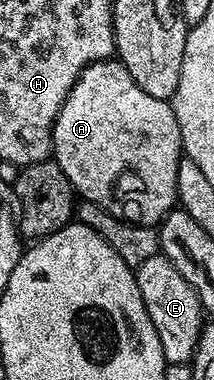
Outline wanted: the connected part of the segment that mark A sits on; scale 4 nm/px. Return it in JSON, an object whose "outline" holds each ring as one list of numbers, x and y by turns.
{"outline":[[116,58,95,62,77,76,53,127,51,156,81,200,95,202,121,220,157,226,177,204,177,175,183,149,173,105,167,100,151,98,151,94,134,82]]}

